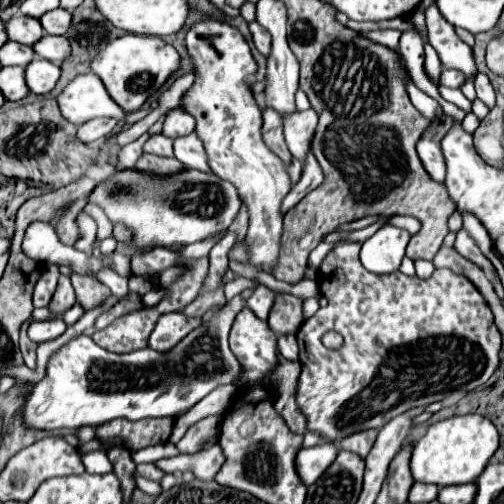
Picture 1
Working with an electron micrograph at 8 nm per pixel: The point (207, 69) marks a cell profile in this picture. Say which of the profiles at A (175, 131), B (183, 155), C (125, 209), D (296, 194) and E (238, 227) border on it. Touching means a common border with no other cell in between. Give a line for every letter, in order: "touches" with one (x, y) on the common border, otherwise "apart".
A: touches (192, 117)
B: touches (204, 149)
C: touches (231, 184)
D: touches (283, 201)
E: touches (249, 219)

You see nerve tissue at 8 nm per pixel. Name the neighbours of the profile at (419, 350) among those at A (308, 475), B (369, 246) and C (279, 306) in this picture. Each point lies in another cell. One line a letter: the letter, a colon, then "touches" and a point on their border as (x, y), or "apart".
A: touches (330, 441)
B: touches (370, 270)
C: touches (300, 326)

